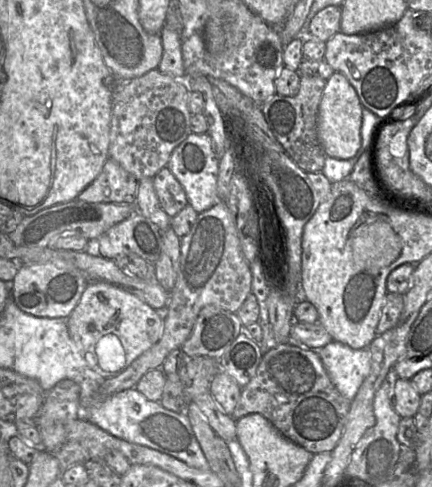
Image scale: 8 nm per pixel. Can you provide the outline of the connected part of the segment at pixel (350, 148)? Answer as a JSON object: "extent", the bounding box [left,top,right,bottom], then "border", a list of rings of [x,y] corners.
{"extent":[317,72,362,159],"border":[[[340,72],[326,81],[318,107],[317,136],[326,156],[350,159],[361,147],[362,105],[356,90]]]}

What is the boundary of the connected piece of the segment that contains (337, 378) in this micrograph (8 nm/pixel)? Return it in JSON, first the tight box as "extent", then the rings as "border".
{"extent":[315,341,370,401],"border":[[[332,341],[315,351],[337,390],[352,401],[370,373],[369,346],[353,349],[344,343]]]}

